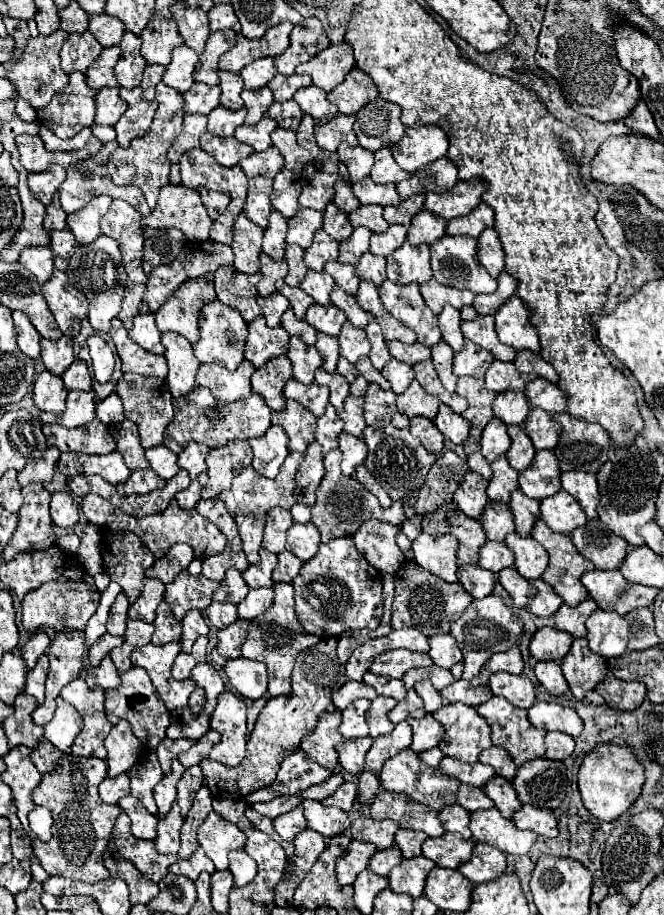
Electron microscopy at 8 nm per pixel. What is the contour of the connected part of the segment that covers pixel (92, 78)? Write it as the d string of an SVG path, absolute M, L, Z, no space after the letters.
M107 47L101 51L101 55L93 61L93 65L87 71L87 85L95 91L103 87L117 87L117 79L113 75L113 67L119 61L119 47Z

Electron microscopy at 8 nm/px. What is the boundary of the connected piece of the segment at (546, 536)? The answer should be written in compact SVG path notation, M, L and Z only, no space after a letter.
M541 519L535 523L531 537L533 537L537 543L541 543L541 545L545 547L545 551L549 553L549 565L547 565L545 573L541 575L541 579L543 579L545 583L549 583L549 585L563 597L563 601L565 601L569 607L577 607L581 601L587 599L587 589L585 589L583 583L581 583L581 575L583 575L585 571L593 571L595 565L593 565L591 561L583 559L583 557L577 553L577 549L573 547L569 535L551 531Z

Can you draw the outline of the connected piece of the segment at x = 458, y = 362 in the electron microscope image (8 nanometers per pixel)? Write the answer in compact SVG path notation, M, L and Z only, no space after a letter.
M465 341L463 351L459 351L455 355L455 363L453 363L453 373L457 377L463 375L471 375L477 379L483 379L485 371L489 369L489 363L493 361L493 357L489 355L489 351L485 351L483 347L475 345L473 341Z

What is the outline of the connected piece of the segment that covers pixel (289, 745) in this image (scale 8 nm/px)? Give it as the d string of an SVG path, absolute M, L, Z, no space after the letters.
M323 639L297 657L293 667L293 693L271 697L267 701L257 717L253 733L249 735L247 757L243 759L241 767L229 769L211 759L199 763L203 769L205 785L209 785L209 791L215 799L243 799L257 789L273 785L281 761L299 751L301 741L313 733L319 715L327 713L331 705L331 693L345 683L345 667L339 663L335 647L337 639Z

